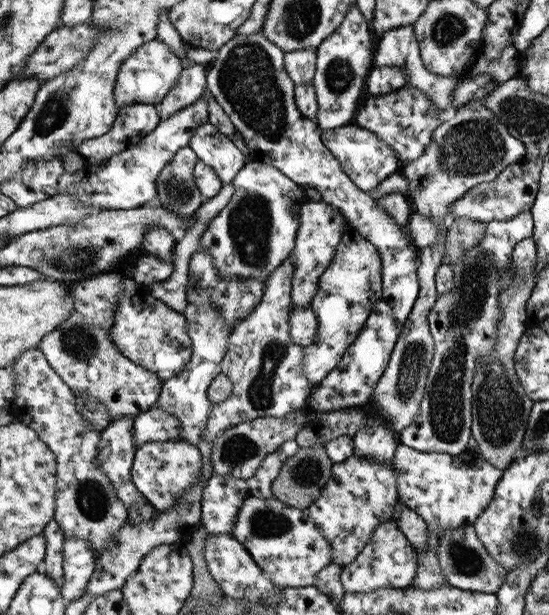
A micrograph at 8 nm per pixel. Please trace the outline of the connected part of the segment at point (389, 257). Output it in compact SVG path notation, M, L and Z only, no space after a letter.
M260 30L248 36L236 35L232 40L222 45L217 52L218 58L209 65L207 70L207 88L250 147L251 158L254 161L270 163L270 166L277 167L278 170L283 171L294 182L302 186L310 185L317 188L321 192L322 201L340 210L347 219L350 228L365 235L370 242L376 243L380 247L382 261L384 261L382 270L383 300L393 307L397 317L397 325L403 328L405 322L412 316L413 306L419 297L419 278L416 278L416 258L419 258L419 254L416 254L416 246L412 246L408 230L405 231L391 216L386 214L384 208L372 199L369 193L363 191L349 178L339 159L335 158L329 147L325 145L324 131L314 120L306 118L301 113L296 103L296 83L285 67L285 52L266 37L264 31Z

